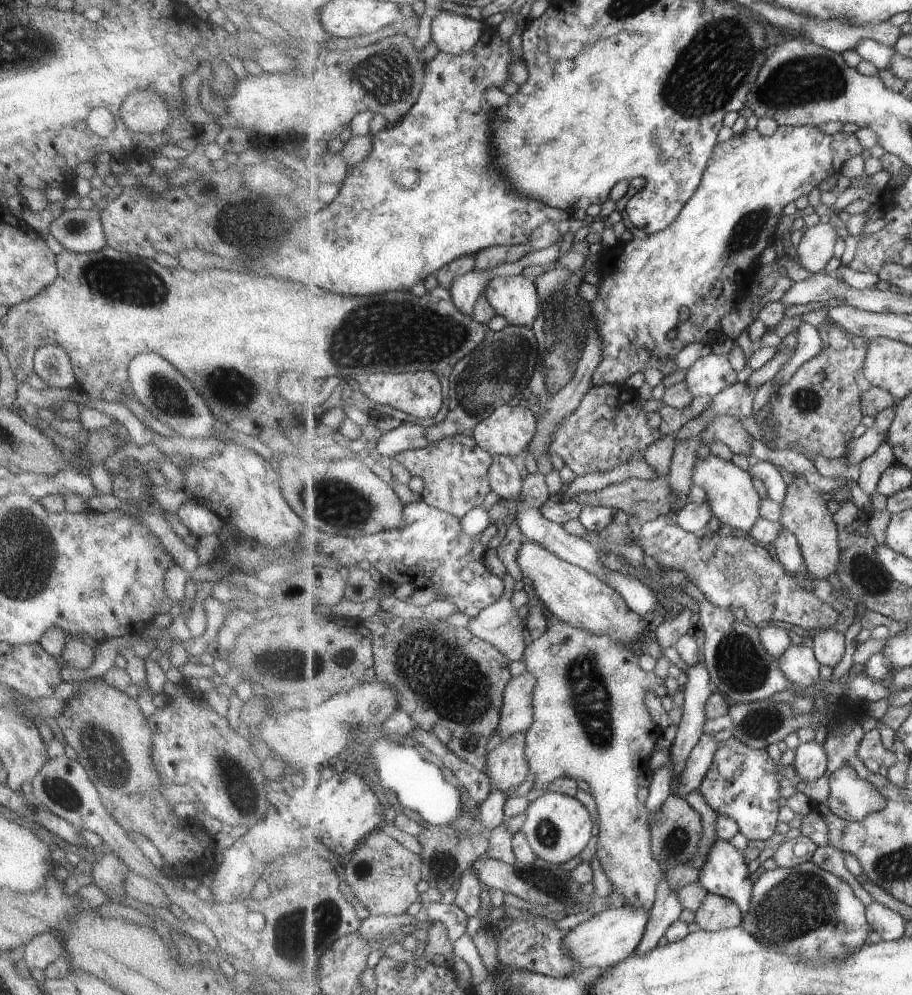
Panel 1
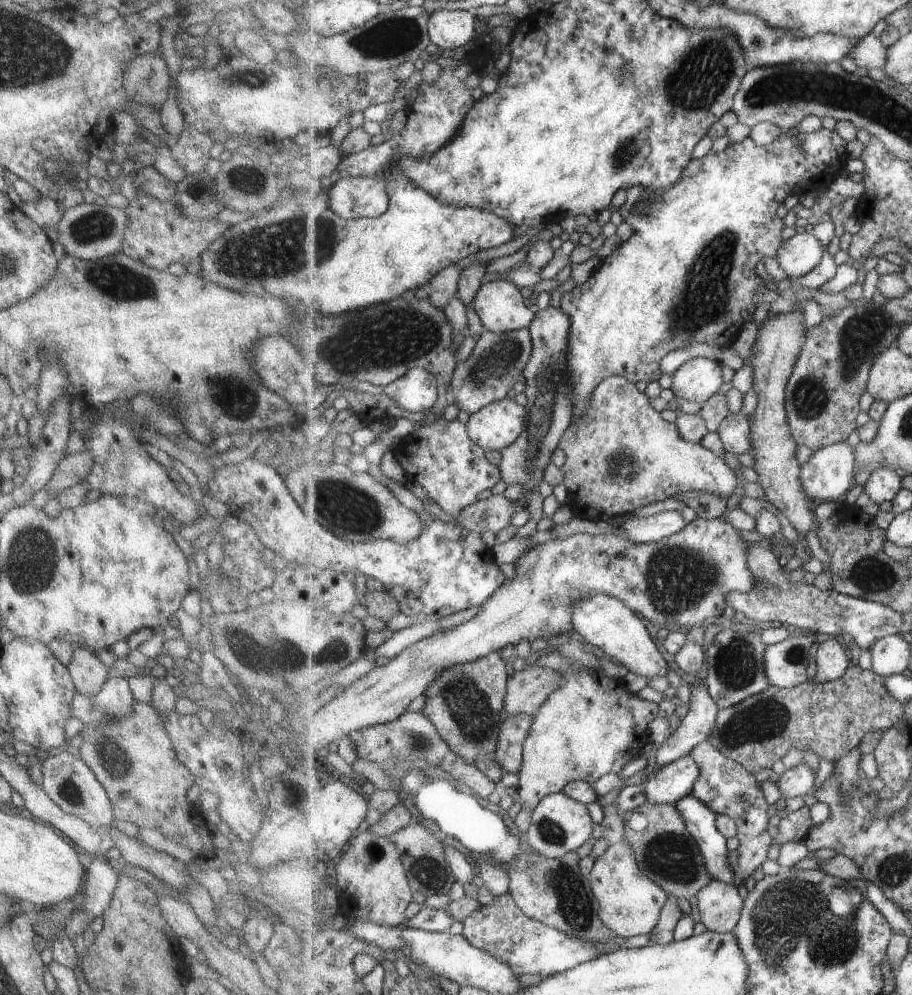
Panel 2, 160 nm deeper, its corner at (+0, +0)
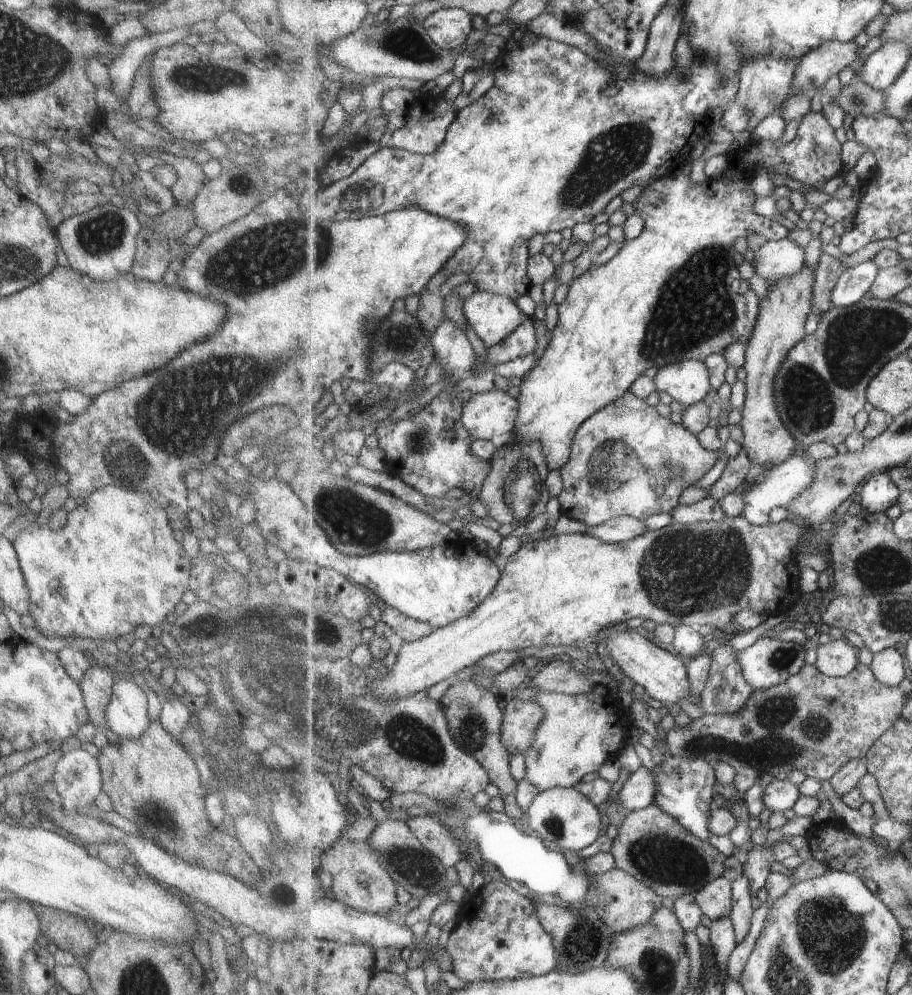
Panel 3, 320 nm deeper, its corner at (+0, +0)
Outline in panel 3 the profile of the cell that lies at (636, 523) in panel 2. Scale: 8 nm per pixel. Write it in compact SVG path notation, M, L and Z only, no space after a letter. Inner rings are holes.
M631 515L614 516L590 528L590 535L604 543L629 542L645 533L645 522Z

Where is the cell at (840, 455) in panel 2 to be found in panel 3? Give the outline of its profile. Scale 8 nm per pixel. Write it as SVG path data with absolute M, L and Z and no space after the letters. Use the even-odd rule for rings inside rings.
M794 455L785 462L775 465L770 471L765 470L752 485L745 485L741 491L742 497L746 500L743 515L757 525L767 524L769 522L769 512L775 506L787 508L791 500L812 485L815 473L815 460L811 458L803 460L803 458Z

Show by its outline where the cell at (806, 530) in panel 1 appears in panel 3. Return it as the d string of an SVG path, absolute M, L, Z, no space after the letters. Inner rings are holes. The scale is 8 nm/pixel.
M805 265L797 274L778 279L769 286L766 297L762 298L754 336L751 337L746 348L744 370L748 391L741 421L745 433L743 447L748 450L754 463L762 464L767 471L790 459L795 452L795 446L798 445L777 410L774 382L787 354L808 335L805 332L805 322L813 311L814 282L815 269Z

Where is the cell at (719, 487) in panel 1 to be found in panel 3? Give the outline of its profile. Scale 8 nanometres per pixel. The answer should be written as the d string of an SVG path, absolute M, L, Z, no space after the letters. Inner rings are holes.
M629 390L620 399L602 408L598 413L591 416L591 418L588 418L577 431L572 444L570 461L559 470L564 482L562 493L558 496L560 504L559 512L565 514L568 518L583 522L583 524L590 527L597 526L602 522L607 522L614 516L622 517L623 515L631 515L643 521L646 517L653 516L653 514L661 514L661 512L670 513L677 506L677 500L681 498L681 494L683 494L689 486L697 484L709 470L713 470L713 466L719 462L719 458L721 458L721 451L713 452L707 450L700 443L697 435L687 430L686 426L683 426L682 423L671 422L669 417L664 418L655 410L655 407L649 406L649 404L645 402L644 395L641 395L635 390Z

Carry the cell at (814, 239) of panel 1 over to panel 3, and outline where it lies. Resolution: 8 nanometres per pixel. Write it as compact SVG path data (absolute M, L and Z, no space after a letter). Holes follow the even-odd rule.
M786 239L767 240L754 254L754 272L767 281L797 274L805 266L805 250Z

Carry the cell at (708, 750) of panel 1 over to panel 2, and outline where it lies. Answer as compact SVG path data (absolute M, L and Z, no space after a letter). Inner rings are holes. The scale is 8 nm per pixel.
M689 753L672 763L654 768L642 782L646 801L673 803L694 792L701 774L698 762Z

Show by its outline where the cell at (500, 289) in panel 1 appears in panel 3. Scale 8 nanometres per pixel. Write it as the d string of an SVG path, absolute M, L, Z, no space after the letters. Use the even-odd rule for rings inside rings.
M481 289L474 292L464 304L464 313L467 317L470 328L480 338L487 348L503 342L507 335L519 328L519 325L529 316L525 315L519 306L510 298L493 294Z

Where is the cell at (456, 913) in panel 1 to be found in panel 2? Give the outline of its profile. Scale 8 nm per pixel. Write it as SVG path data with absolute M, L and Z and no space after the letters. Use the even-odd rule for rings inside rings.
M509 890L494 897L492 903L479 907L465 918L462 924L462 935L471 945L504 963L507 961L507 964L518 975L539 974L539 976L548 977L603 955L600 949L590 942L590 939L583 941L572 937L527 916L518 907L518 903L515 902Z

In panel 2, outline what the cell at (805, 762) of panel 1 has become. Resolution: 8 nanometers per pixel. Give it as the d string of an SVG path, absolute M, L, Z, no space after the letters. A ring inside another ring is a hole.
M801 764L786 770L777 781L777 787L786 801L795 797L802 797L811 792L811 788L815 786L817 775L812 768Z

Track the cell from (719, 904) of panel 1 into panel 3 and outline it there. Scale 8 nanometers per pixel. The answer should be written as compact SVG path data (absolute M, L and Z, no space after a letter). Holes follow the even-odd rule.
M720 876L695 894L698 905L712 921L730 915L733 906L732 886L732 882Z

